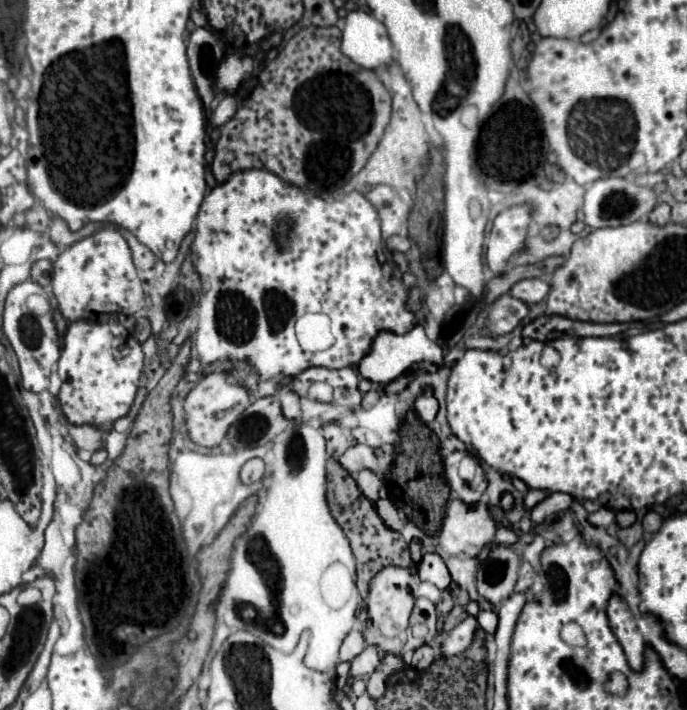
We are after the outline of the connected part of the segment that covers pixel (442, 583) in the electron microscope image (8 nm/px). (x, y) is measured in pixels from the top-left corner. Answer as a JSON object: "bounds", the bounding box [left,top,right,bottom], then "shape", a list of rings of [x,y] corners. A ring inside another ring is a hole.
{"bounds":[418,553,452,589],"shape":[[[426,553],[422,557],[422,561],[418,563],[418,577],[422,581],[428,581],[428,583],[436,585],[438,589],[446,589],[452,581],[450,573],[448,573],[448,567],[438,553]]]}

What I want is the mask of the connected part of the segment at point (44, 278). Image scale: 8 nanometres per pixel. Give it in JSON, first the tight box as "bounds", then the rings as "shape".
{"bounds":[30,259,52,287],"shape":[[[48,259],[36,261],[36,263],[32,265],[32,271],[30,271],[30,275],[32,275],[32,281],[40,283],[42,287],[50,285],[50,271],[52,271],[52,261],[48,261]]]}

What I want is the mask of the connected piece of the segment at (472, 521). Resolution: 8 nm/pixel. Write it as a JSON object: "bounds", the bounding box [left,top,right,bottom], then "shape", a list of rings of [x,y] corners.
{"bounds":[432,497,496,557],"shape":[[[450,497],[448,503],[446,503],[446,515],[442,519],[442,529],[432,537],[432,541],[434,541],[434,545],[440,543],[442,551],[446,551],[448,555],[466,553],[470,557],[478,557],[478,553],[488,543],[492,543],[494,533],[496,533],[496,521],[490,515],[486,497],[482,501],[478,501],[476,505],[464,505],[460,499]]]}

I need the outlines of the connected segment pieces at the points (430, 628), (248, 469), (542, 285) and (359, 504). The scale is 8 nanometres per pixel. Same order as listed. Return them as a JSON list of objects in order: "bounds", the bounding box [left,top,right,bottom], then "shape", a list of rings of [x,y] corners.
[{"bounds":[410,597,438,645],"shape":[[[420,597],[416,601],[412,617],[410,617],[412,639],[416,639],[418,645],[430,643],[436,635],[436,623],[438,623],[438,615],[436,615],[434,603],[426,597]]]},{"bounds":[240,459,264,483],"shape":[[[250,459],[244,463],[242,473],[240,473],[244,483],[256,483],[264,477],[264,461],[262,459]]]},{"bounds":[510,279,548,305],"shape":[[[524,279],[510,289],[510,295],[528,305],[536,305],[548,295],[548,283],[540,279]]]},{"bounds":[326,459,412,597],"shape":[[[328,459],[326,467],[328,467],[328,505],[330,505],[330,511],[332,511],[332,517],[338,521],[338,525],[342,527],[342,531],[346,533],[346,537],[350,541],[352,553],[356,557],[358,591],[360,591],[362,597],[366,597],[370,579],[382,567],[386,567],[386,565],[408,567],[412,563],[408,543],[404,541],[404,537],[398,531],[386,527],[386,523],[380,519],[374,505],[362,495],[356,481],[350,477],[350,473],[336,459]]]}]

